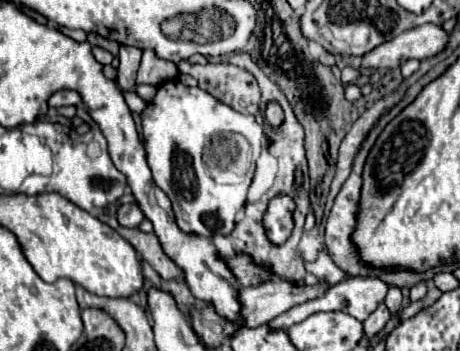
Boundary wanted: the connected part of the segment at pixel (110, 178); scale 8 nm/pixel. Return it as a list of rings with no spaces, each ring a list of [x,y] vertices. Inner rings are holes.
[[[36,120],[36,122],[24,124],[24,132],[40,136],[40,140],[50,148],[52,160],[54,160],[54,170],[50,176],[26,178],[16,192],[24,192],[24,194],[58,192],[60,196],[68,198],[70,202],[74,202],[76,206],[80,206],[86,212],[104,208],[122,196],[122,192],[126,188],[126,178],[112,164],[108,150],[106,150],[106,138],[100,132],[88,132],[88,134],[80,136],[74,128],[66,128],[58,122],[46,122],[46,120]]]

